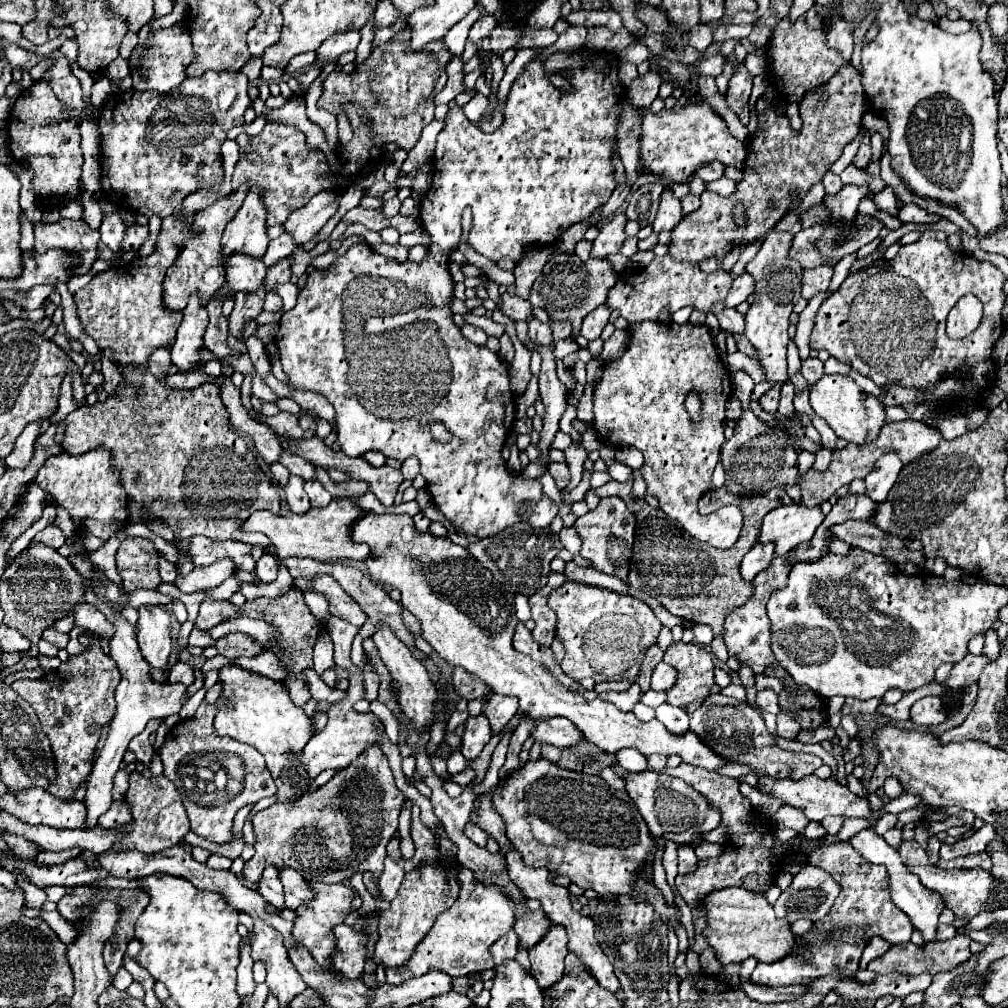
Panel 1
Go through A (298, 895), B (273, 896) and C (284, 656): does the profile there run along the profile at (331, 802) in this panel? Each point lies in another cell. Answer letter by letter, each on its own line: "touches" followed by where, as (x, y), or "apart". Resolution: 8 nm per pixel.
A: touches (295, 869)
B: touches (264, 867)
C: apart

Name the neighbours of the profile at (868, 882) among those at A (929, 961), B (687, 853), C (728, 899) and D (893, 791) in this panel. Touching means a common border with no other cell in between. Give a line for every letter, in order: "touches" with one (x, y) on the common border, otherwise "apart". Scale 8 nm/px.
A: touches (901, 943)
B: apart
C: touches (781, 958)
D: apart

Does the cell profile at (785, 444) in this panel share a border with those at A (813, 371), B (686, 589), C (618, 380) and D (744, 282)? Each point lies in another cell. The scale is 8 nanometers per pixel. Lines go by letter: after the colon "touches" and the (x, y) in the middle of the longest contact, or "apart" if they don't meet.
A: apart
B: touches (758, 494)
C: touches (731, 382)
D: apart

